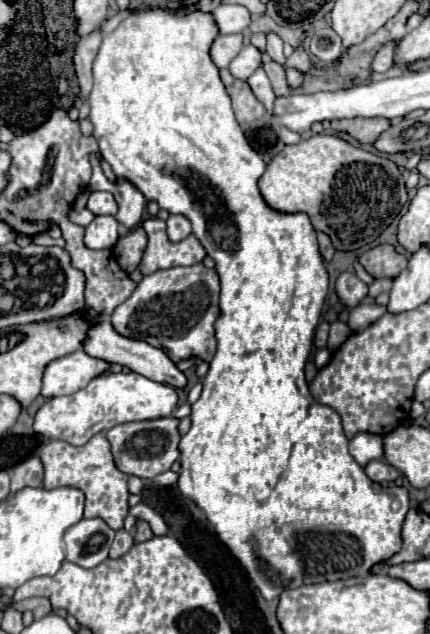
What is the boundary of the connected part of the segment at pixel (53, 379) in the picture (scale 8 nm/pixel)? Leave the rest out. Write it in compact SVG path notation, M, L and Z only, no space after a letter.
M83 349L65 355L61 359L55 359L47 365L43 375L43 389L41 395L45 397L57 397L57 395L73 395L75 391L81 391L87 387L87 383L107 373L111 363L103 359L95 359L87 355Z

